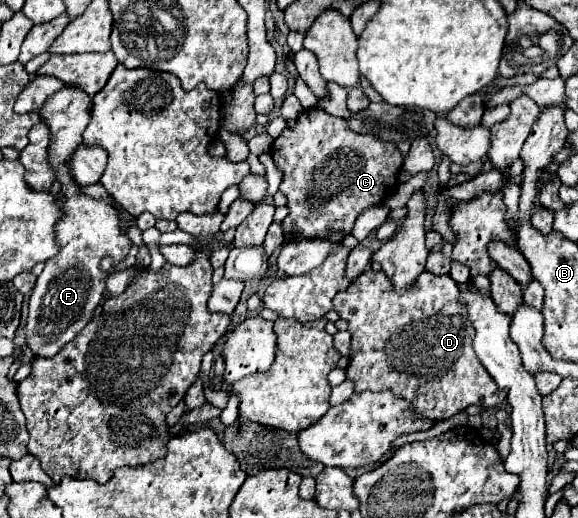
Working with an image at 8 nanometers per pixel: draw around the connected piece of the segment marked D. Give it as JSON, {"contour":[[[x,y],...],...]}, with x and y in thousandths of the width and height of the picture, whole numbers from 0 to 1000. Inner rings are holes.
{"contour":[[[635,519],[621,531],[597,562],[587,562],[576,573],[580,600],[590,616],[604,620],[607,670],[604,670],[604,708],[600,732],[611,736],[614,759],[628,755],[676,755],[694,770],[704,770],[725,801],[746,813],[766,813],[794,797],[811,782],[829,782],[836,790],[856,790],[874,766],[877,751],[863,751],[853,728],[822,689],[815,670],[818,627],[808,612],[804,589],[791,581],[794,550],[780,531],[746,531],[742,523],[728,527],[711,558],[701,566],[683,566],[676,542],[663,523]]]}

